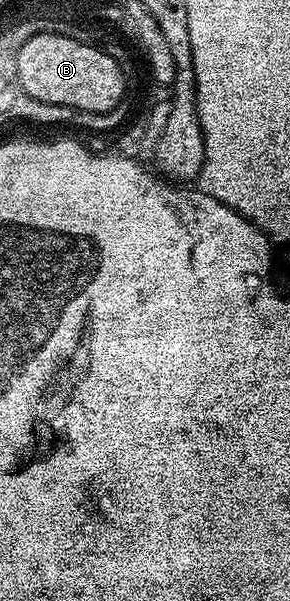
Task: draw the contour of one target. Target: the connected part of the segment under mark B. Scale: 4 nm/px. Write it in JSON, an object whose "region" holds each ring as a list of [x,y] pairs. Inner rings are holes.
{"region":[[[39,32],[31,37],[18,57],[17,69],[23,89],[41,102],[71,107],[75,112],[107,114],[115,110],[127,95],[122,64],[113,60],[105,49],[91,44],[55,32]]]}

